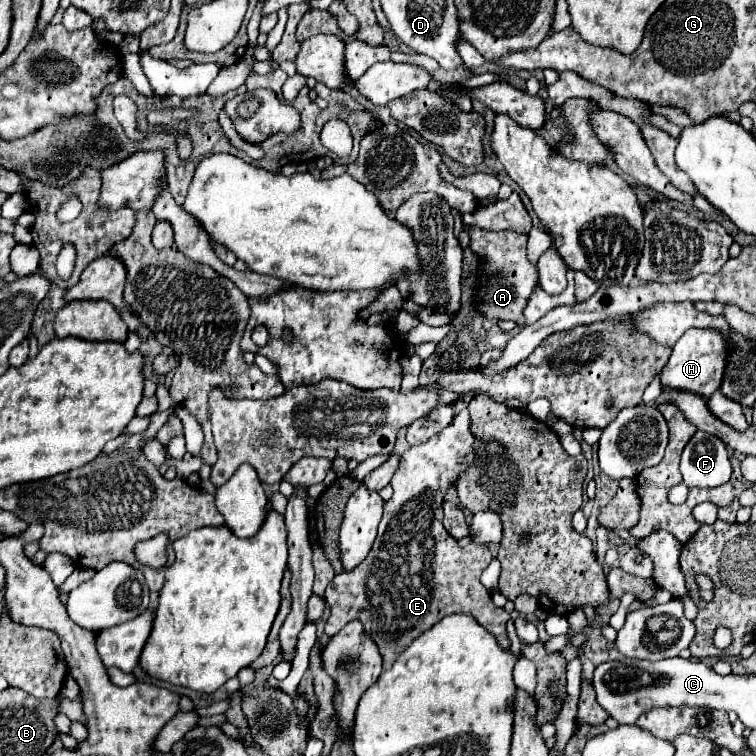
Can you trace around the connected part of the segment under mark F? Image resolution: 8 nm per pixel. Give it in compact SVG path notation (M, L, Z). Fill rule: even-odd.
M696 432L682 452L680 462L684 484L714 488L730 480L732 466L726 444L716 436Z

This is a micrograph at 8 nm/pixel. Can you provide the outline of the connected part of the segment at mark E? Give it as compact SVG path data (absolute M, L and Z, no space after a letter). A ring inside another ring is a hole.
M464 408L440 434L402 454L400 466L390 482L394 494L384 502L384 516L370 554L354 570L336 574L334 582L326 588L324 596L330 606L330 618L326 622L328 636L342 630L344 622L360 620L378 644L384 670L388 670L414 638L444 616L458 612L470 614L488 628L502 646L510 646L506 636L510 614L496 608L494 602L490 604L492 594L480 582L482 570L492 560L490 548L474 542L468 544L468 548L460 548L456 538L442 526L442 512L438 512L448 488L456 484L464 470L472 464L484 466L488 460L502 456L506 454L500 442L478 440L470 432L468 408Z

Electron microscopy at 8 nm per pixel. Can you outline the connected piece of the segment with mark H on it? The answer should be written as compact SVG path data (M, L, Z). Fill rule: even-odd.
M690 328L672 348L672 356L664 370L660 372L662 386L670 386L676 390L690 390L704 398L710 398L722 386L726 360L732 352L730 336L714 330L714 328Z

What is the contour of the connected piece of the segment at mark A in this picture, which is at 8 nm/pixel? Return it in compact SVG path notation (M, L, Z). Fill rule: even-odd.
M472 228L470 232L470 248L486 258L486 266L482 268L480 290L476 294L476 304L490 318L498 320L514 320L516 324L524 324L522 310L532 294L532 288L538 284L536 268L526 260L526 242L528 236L518 232L488 232L482 228Z

